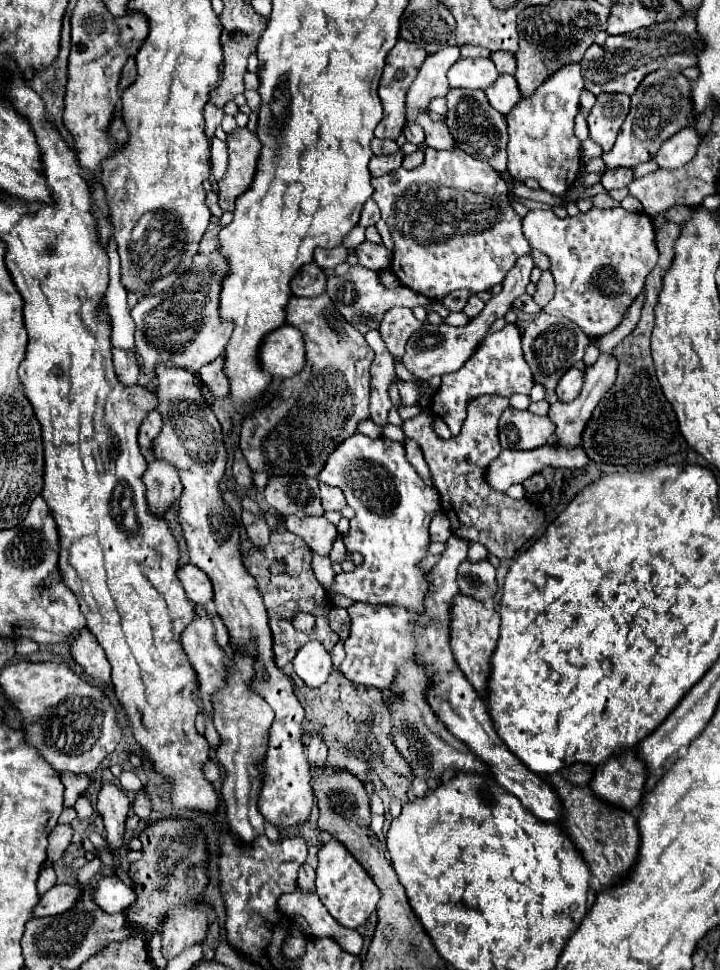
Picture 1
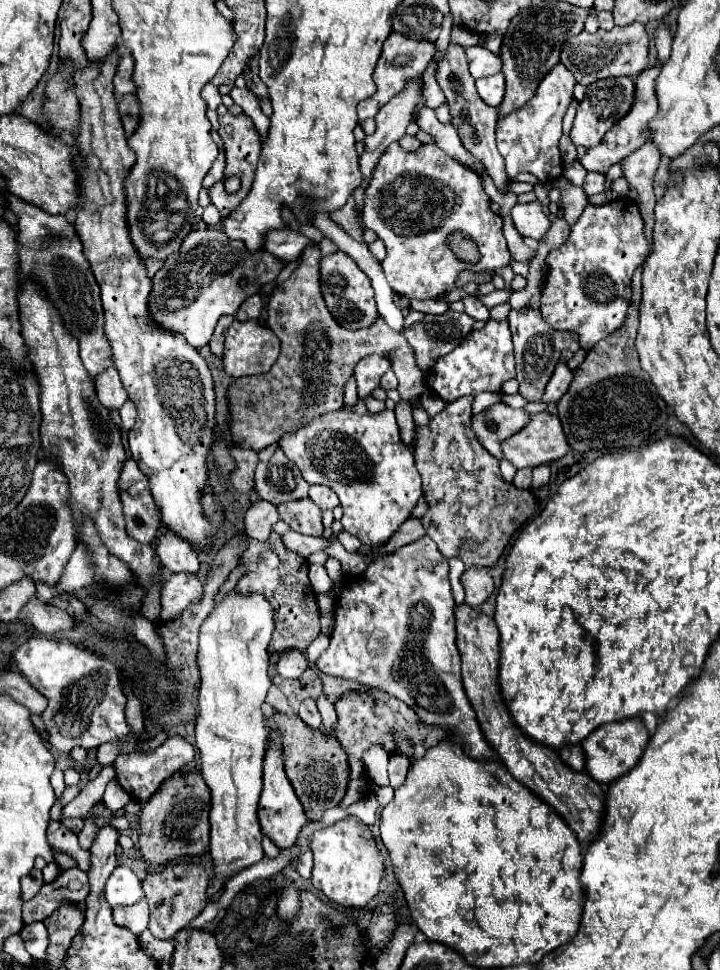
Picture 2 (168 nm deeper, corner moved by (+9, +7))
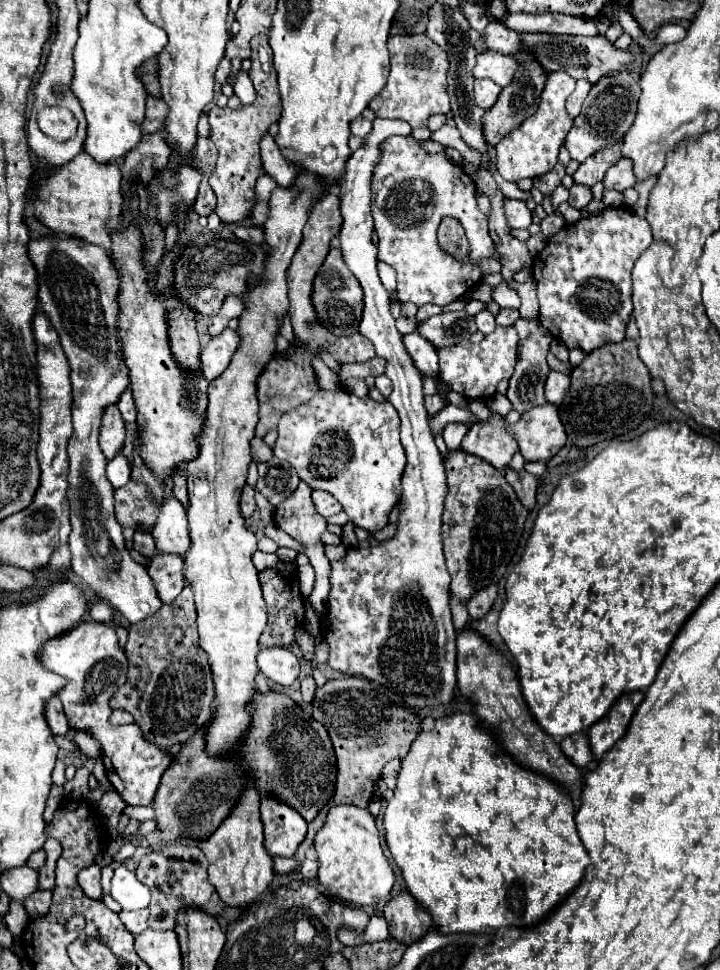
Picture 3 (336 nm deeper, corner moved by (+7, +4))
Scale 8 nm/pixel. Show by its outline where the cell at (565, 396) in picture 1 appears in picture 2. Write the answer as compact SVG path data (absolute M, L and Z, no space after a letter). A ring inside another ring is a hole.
M559 363L553 377L549 379L549 385L545 389L545 395L543 395L543 401L547 403L557 403L559 397L569 389L573 381L573 371L565 365L565 363Z

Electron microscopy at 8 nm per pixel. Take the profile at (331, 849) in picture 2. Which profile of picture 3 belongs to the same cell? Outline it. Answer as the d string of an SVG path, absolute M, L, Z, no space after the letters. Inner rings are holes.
M353 804L329 808L327 820L317 832L313 846L319 854L321 864L319 882L329 894L347 902L355 902L359 906L371 906L391 892L395 884L395 874L383 854L379 830L369 808L355 808Z

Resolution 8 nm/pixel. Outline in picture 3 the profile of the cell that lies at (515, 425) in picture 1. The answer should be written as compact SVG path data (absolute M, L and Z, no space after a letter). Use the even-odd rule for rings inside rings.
M493 414L491 420L477 422L469 428L469 434L461 442L461 450L503 470L517 452L517 442L507 432L505 418Z

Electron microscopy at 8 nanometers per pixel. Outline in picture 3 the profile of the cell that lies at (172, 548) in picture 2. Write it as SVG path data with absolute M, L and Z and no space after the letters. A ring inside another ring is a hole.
M175 496L163 498L163 508L159 512L159 520L155 522L151 534L157 542L159 552L185 554L187 548L191 546L187 514L183 504Z

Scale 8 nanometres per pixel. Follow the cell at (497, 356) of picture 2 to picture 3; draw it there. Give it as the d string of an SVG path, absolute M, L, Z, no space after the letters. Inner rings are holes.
M497 326L489 336L483 338L483 342L473 344L469 340L461 340L459 344L451 348L439 350L439 378L451 386L453 392L465 396L465 398L481 398L487 400L495 394L497 384L503 378L511 378L511 372L517 362L517 332L513 326Z

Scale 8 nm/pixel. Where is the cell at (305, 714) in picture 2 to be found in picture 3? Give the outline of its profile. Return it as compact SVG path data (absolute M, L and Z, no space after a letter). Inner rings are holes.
M309 674L309 676L305 676L305 678L301 678L301 694L303 694L303 700L305 702L311 702L311 698L313 698L313 694L315 694L315 680L313 680L313 676Z

